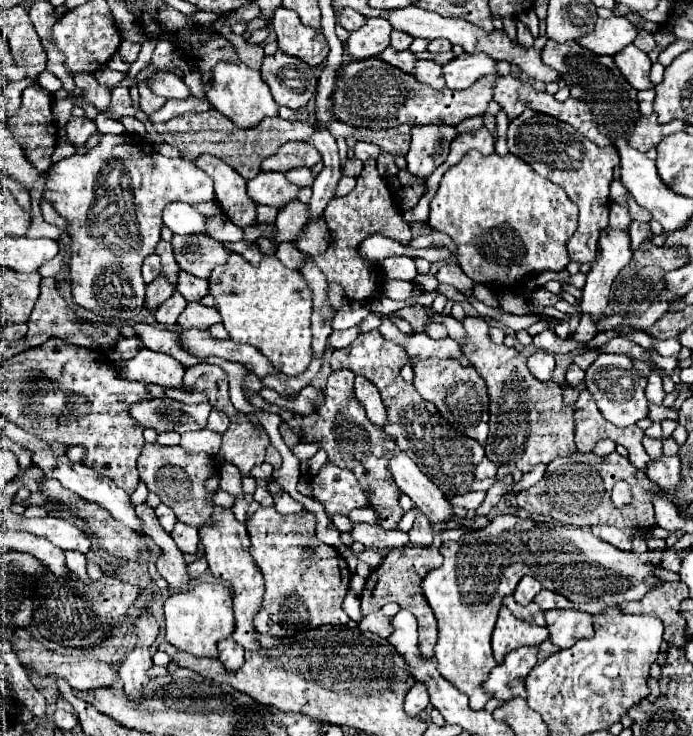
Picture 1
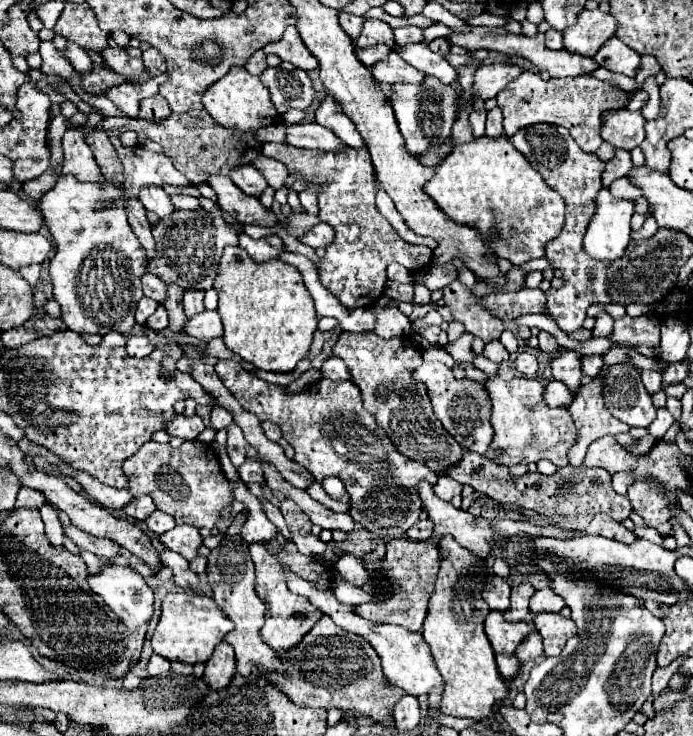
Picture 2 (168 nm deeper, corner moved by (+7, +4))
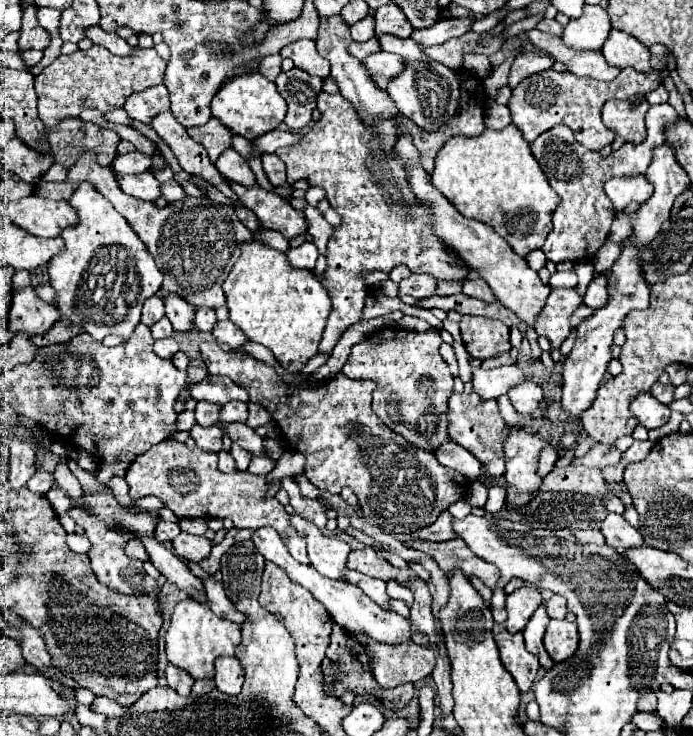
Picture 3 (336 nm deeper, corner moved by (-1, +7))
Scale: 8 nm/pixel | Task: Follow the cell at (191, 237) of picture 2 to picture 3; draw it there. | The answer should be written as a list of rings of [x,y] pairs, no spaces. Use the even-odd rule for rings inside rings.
[[[86,152],[82,154],[82,158],[76,162],[74,168],[70,168],[68,178],[64,182],[44,182],[40,181],[36,184],[36,194],[40,198],[50,198],[50,200],[68,200],[80,182],[90,182],[104,198],[108,198],[114,208],[128,220],[128,224],[132,226],[132,230],[138,234],[138,238],[146,244],[146,248],[150,250],[150,254],[156,260],[158,270],[164,274],[164,282],[160,286],[160,290],[156,292],[158,298],[166,298],[166,294],[180,294],[180,298],[184,298],[188,304],[192,304],[194,308],[220,308],[226,304],[226,296],[222,292],[222,284],[224,278],[228,276],[228,272],[232,270],[232,266],[236,264],[236,260],[240,258],[240,244],[242,242],[250,242],[252,240],[252,232],[236,218],[234,208],[228,204],[220,204],[206,198],[206,196],[184,196],[178,202],[168,204],[166,208],[156,208],[152,202],[144,202],[144,200],[136,200],[128,194],[124,194],[118,184],[116,184],[116,176],[112,172],[112,168],[104,168],[100,164],[96,164],[94,154]]]

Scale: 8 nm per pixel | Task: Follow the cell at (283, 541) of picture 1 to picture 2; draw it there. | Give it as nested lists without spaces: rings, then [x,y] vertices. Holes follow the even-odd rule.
[[[280,531],[276,537],[268,543],[252,543],[250,545],[250,557],[256,565],[256,593],[258,597],[268,605],[266,615],[264,615],[264,625],[260,629],[260,637],[266,645],[270,645],[276,653],[282,653],[284,649],[290,649],[292,645],[298,645],[298,641],[318,623],[318,619],[324,615],[320,613],[306,597],[300,597],[292,593],[286,585],[286,569],[296,573],[298,577],[304,577],[306,581],[312,581],[320,585],[320,589],[330,589],[332,585],[332,565],[322,563],[320,559],[308,557],[296,549],[292,541],[288,541]],[[268,547],[272,551],[268,551]]]

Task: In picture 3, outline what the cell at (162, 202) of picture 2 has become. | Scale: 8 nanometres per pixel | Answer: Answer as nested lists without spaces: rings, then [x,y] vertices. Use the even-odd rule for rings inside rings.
[[[142,172],[142,174],[126,174],[118,176],[118,186],[124,194],[140,200],[150,200],[154,202],[160,198],[160,182],[152,176],[152,172]]]

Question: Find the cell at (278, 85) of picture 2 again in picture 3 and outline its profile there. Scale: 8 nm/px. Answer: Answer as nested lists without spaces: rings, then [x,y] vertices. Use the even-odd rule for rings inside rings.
[[[292,68],[288,72],[282,72],[276,78],[276,86],[280,96],[288,104],[288,112],[284,118],[284,124],[288,126],[288,130],[298,132],[306,128],[312,120],[316,98],[322,90],[322,78],[310,76],[300,68]]]

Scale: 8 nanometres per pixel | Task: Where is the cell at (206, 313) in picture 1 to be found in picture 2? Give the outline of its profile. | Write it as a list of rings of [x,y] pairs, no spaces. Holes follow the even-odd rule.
[[[204,309],[202,313],[188,317],[188,321],[184,323],[184,333],[196,337],[198,341],[210,341],[212,337],[222,337],[222,321],[218,311]]]

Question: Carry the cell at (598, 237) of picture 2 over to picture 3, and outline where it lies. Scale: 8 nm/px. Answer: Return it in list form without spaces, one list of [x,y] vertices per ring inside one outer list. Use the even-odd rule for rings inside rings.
[[[638,174],[636,178],[610,178],[604,184],[608,198],[614,204],[614,210],[620,214],[630,202],[646,202],[652,196],[652,184],[646,176]]]

